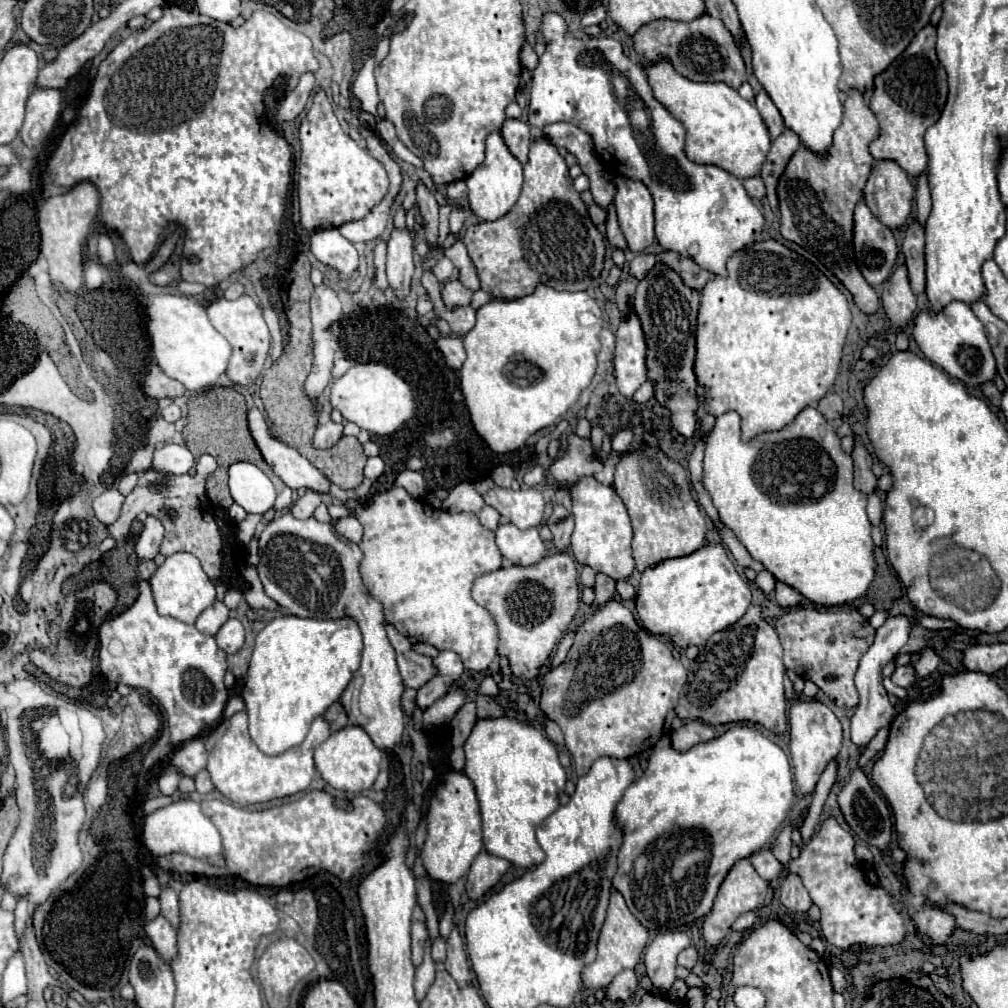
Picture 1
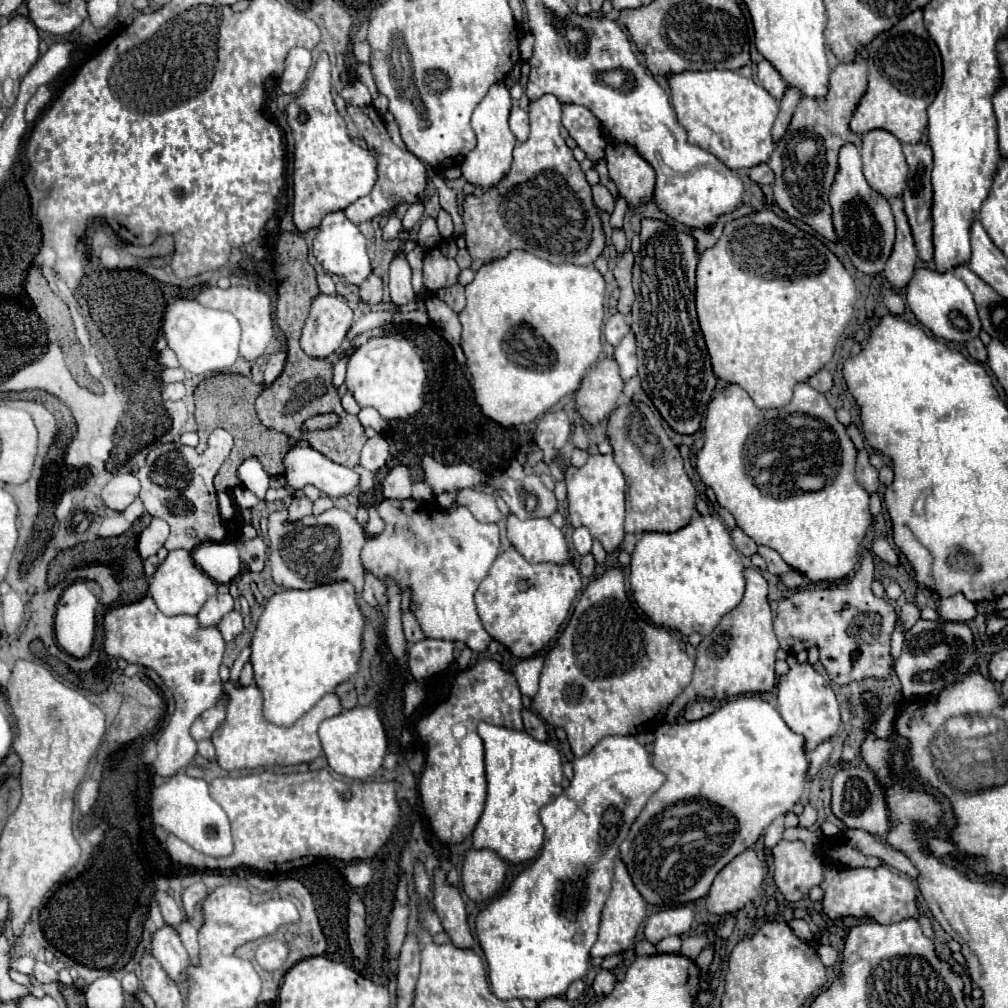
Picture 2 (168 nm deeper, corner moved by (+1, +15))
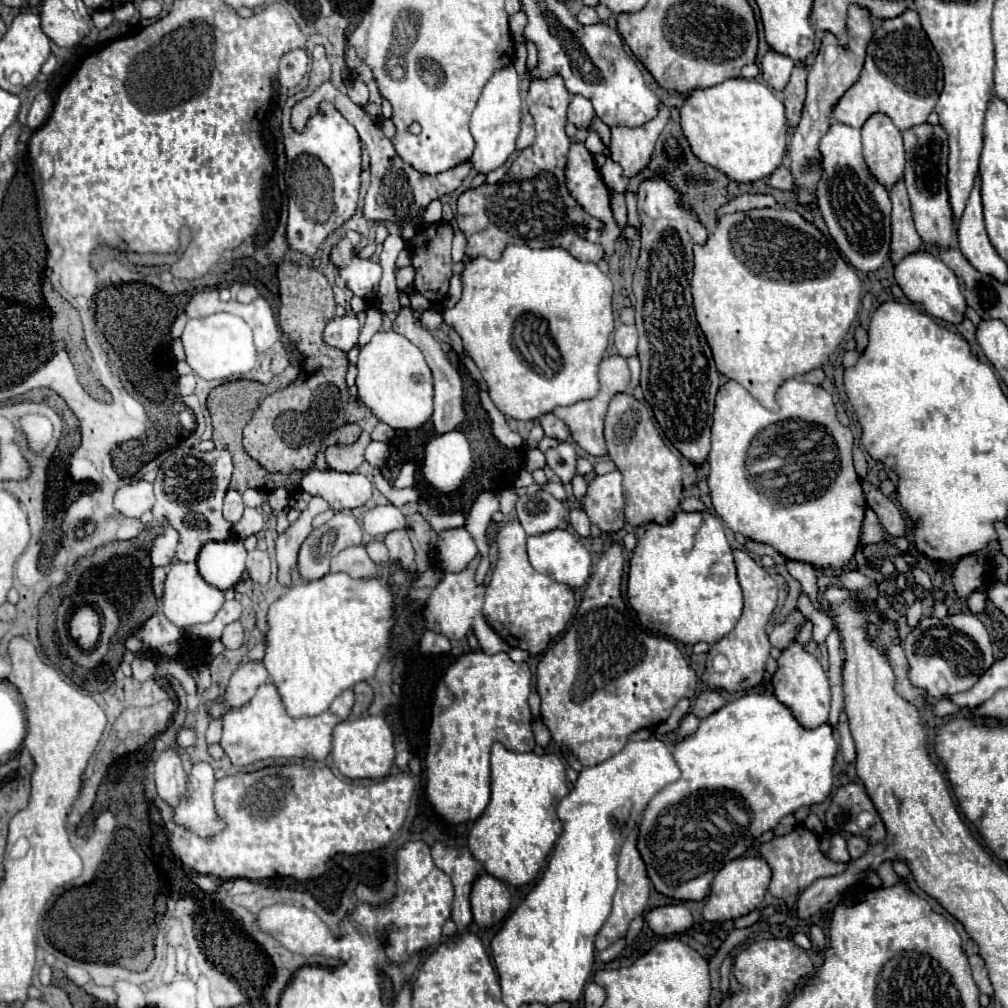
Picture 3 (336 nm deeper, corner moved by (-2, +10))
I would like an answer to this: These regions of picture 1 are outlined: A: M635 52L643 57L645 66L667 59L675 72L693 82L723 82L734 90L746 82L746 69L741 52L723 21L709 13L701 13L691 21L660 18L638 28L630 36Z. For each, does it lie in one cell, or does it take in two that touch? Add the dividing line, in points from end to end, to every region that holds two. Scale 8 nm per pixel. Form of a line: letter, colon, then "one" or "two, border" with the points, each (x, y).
A: one

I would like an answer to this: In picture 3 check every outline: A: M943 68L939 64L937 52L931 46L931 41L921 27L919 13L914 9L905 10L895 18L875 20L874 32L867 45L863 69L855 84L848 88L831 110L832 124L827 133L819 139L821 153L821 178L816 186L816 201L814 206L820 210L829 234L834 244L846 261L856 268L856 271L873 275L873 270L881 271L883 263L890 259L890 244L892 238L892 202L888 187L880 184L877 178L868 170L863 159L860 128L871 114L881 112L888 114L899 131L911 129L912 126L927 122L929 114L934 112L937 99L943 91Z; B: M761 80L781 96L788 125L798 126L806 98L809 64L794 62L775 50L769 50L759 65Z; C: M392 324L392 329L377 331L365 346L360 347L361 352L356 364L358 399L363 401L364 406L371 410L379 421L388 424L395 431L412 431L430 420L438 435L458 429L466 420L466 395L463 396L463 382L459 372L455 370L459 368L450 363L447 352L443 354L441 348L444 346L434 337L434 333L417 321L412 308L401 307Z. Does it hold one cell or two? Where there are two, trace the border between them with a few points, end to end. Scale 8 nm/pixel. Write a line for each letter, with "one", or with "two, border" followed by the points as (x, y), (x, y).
A: two, border (832, 121), (847, 123), (859, 129)
B: two, border (796, 63), (788, 79), (780, 94)
C: two, border (392, 329), (402, 333), (420, 350), (430, 369), (433, 381), (433, 410), (431, 419)

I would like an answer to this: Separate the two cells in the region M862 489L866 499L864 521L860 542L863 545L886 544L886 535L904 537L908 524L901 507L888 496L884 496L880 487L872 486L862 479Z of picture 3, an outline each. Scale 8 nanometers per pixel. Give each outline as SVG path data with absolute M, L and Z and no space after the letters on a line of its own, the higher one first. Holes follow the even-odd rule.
M862 479L862 489L866 499L866 505L877 513L884 530L890 536L904 537L908 524L904 519L901 507L895 504L888 496L884 496L880 487L872 486L866 479Z
M866 505L860 542L863 543L863 545L886 544L886 535L887 533L877 513L875 513L869 505Z

